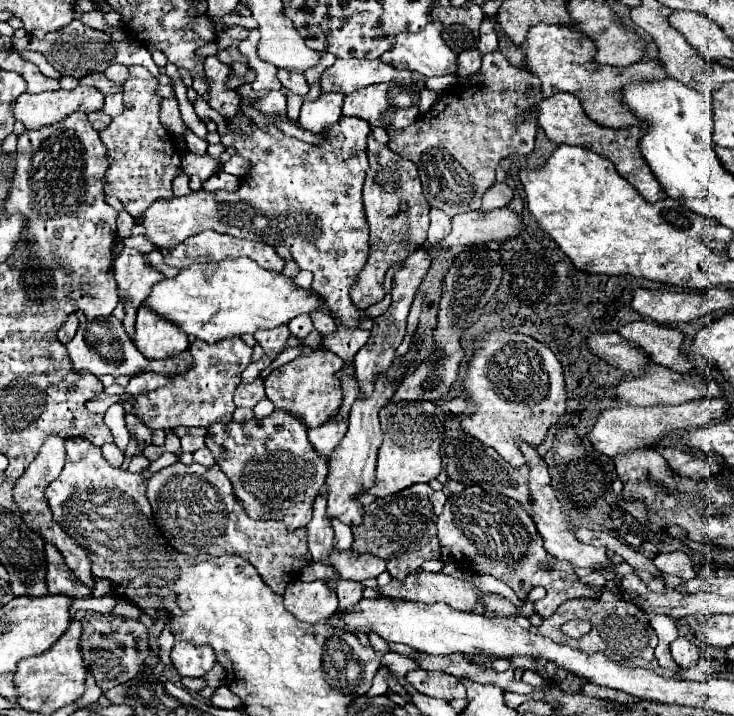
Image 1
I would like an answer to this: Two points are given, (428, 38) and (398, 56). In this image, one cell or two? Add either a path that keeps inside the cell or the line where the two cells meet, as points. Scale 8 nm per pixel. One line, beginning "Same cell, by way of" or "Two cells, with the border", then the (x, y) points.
Same cell, by way of (415, 60)

